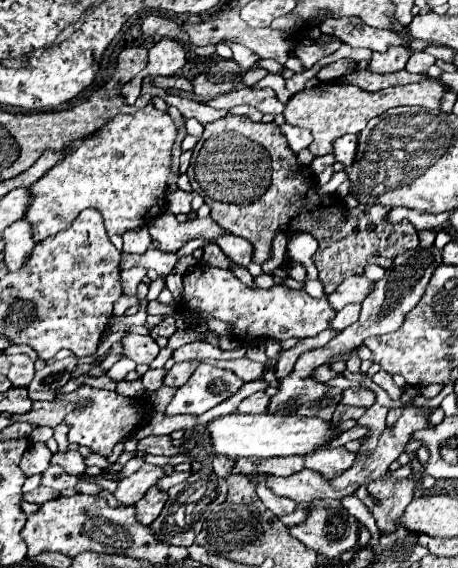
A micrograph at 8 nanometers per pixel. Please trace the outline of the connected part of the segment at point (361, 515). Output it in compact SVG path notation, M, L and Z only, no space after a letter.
M351 495L351 497L345 497L345 499L343 499L343 507L345 507L351 515L355 515L357 521L361 521L361 525L365 525L365 527L371 531L371 541L369 541L369 543L377 543L377 539L379 539L379 527L375 525L375 519L373 519L373 515L369 513L369 509L365 507L365 503L359 501L355 495Z

